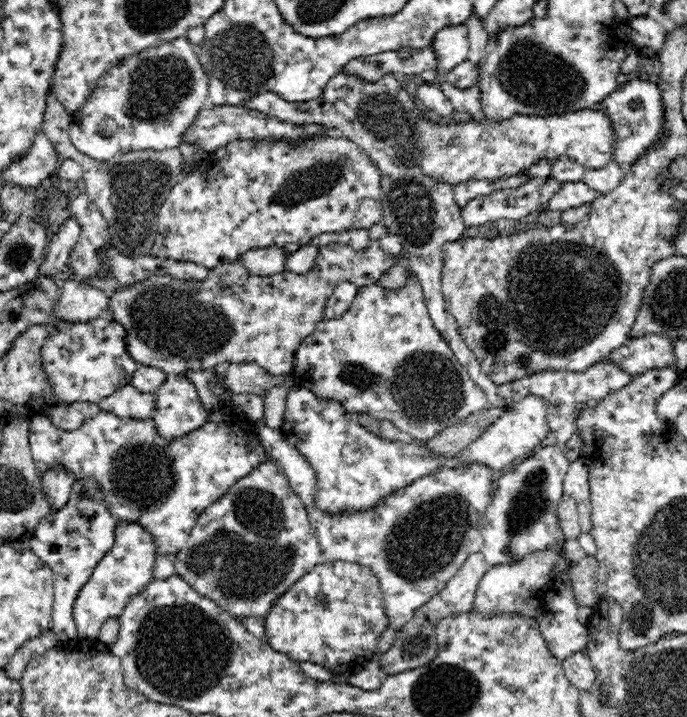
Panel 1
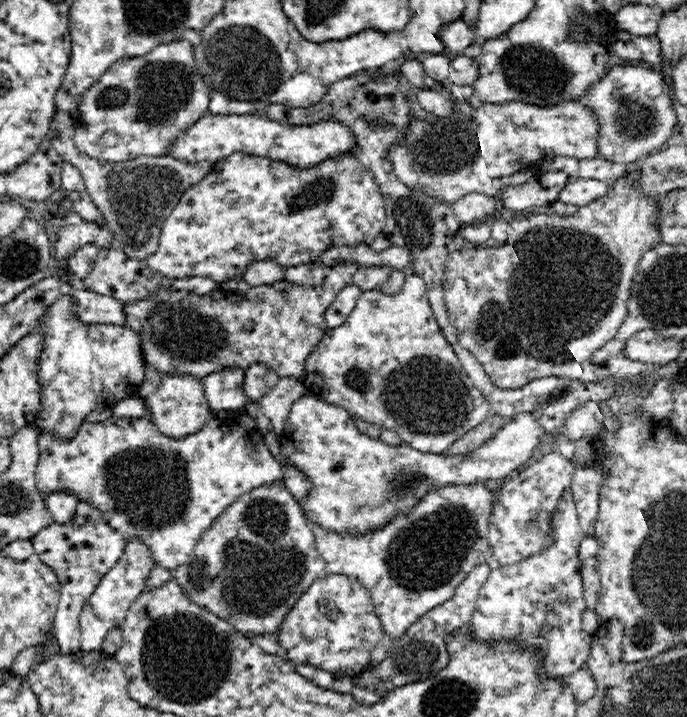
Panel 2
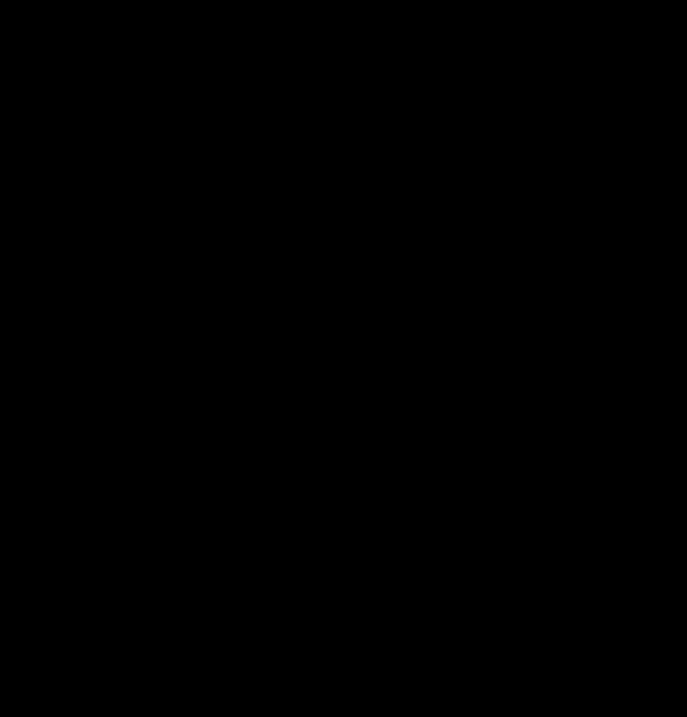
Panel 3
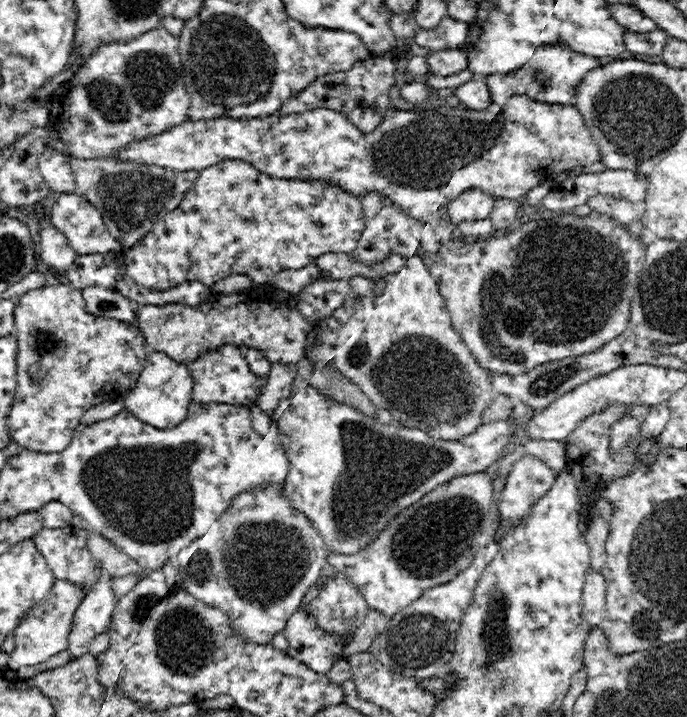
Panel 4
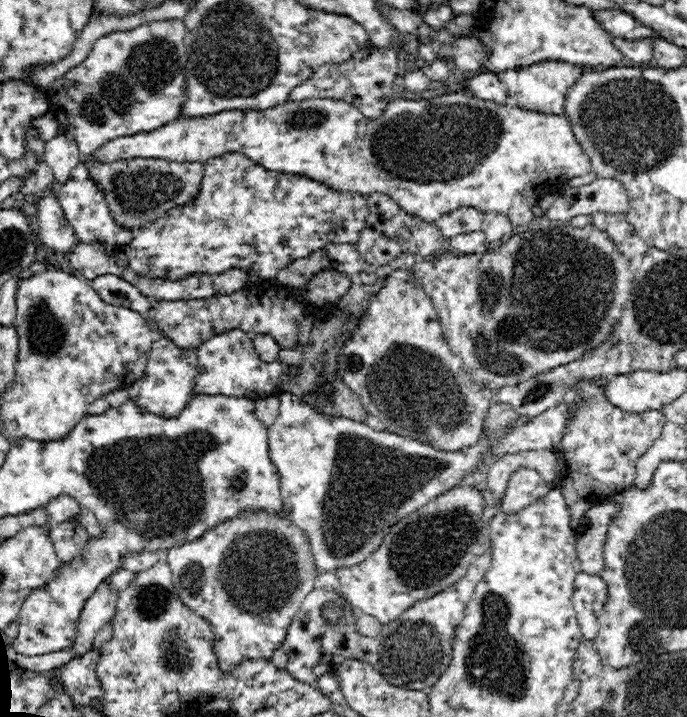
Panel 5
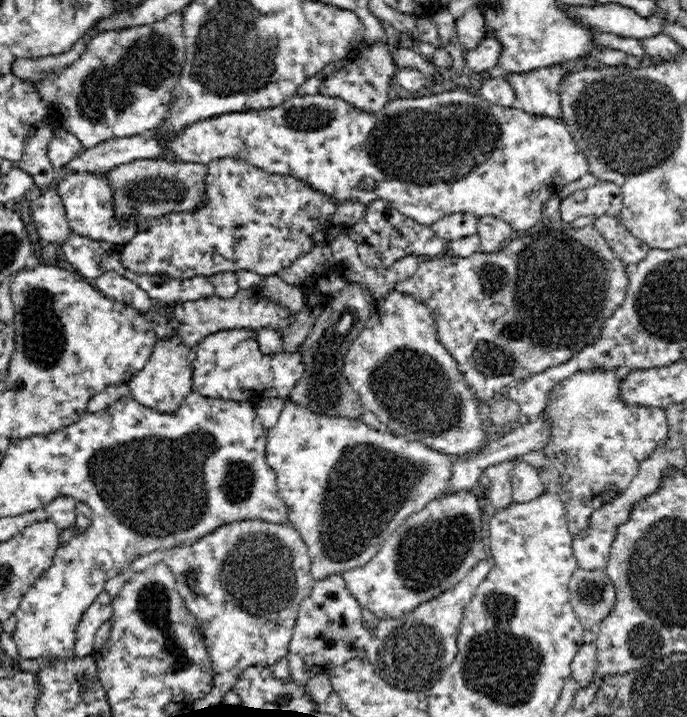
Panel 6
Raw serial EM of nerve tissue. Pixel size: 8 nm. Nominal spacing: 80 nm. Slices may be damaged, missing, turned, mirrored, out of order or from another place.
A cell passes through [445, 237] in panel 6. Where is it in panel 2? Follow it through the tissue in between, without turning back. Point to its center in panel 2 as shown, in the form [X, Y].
[475, 208]

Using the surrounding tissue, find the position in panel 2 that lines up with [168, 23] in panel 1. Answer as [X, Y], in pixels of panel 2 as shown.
[172, 32]

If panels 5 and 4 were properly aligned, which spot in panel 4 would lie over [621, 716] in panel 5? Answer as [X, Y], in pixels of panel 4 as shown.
[627, 707]

